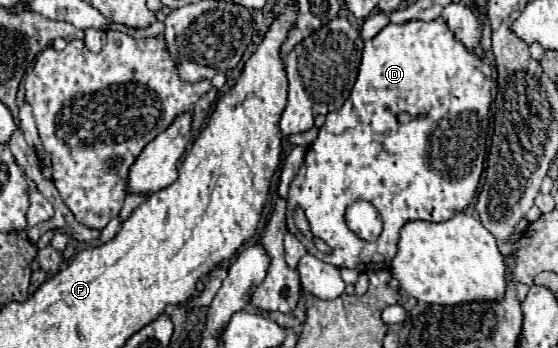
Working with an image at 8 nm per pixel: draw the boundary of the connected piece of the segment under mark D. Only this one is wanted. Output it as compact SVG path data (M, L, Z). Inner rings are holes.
M442 17L400 25L388 23L376 37L364 41L362 63L350 97L338 111L326 115L326 123L322 125L316 141L308 147L306 159L290 183L286 199L288 231L304 243L308 253L324 263L358 271L378 271L390 267L396 255L400 227L406 221L422 219L440 223L464 211L474 199L484 171L484 125L490 125L488 113L492 103L490 73L492 67L484 63L476 51L466 49L466 45L446 27ZM358 199L374 203L384 223L384 231L374 243L354 235L344 221L346 207ZM296 205L304 209L314 237L322 239L330 247L328 253L318 251L318 247L296 229L292 219L292 209Z

